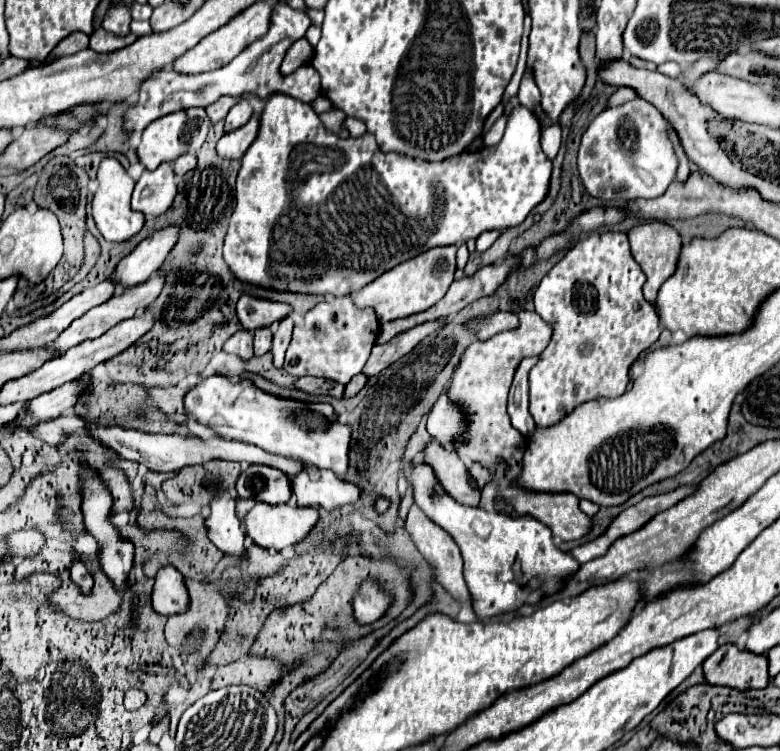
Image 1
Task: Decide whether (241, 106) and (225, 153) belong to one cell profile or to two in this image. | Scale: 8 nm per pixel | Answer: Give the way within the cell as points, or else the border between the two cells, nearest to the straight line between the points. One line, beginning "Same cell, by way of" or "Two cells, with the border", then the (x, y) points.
Two cells, with the border (225, 134), (230, 134), (232, 131), (235, 131), (236, 129), (242, 127), (242, 125), (245, 125), (252, 118), (253, 115)

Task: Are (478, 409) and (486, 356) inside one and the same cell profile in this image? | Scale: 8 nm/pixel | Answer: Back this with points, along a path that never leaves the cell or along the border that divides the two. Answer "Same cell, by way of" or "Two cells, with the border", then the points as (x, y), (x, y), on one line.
Same cell, by way of (485, 383)

